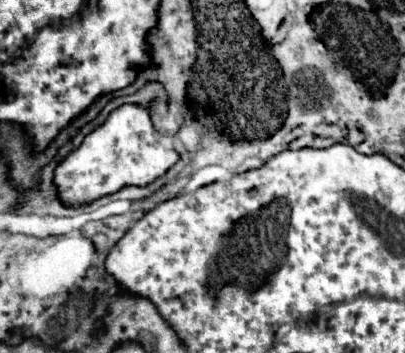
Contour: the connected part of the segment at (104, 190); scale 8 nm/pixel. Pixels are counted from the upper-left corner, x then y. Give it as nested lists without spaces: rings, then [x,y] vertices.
[[[121,106],[103,126],[85,136],[81,148],[71,152],[55,170],[55,184],[63,204],[75,206],[93,202],[105,194],[121,190],[121,186],[135,184],[145,186],[163,176],[179,160],[175,150],[159,146],[159,138],[153,127],[150,114],[139,106]]]

